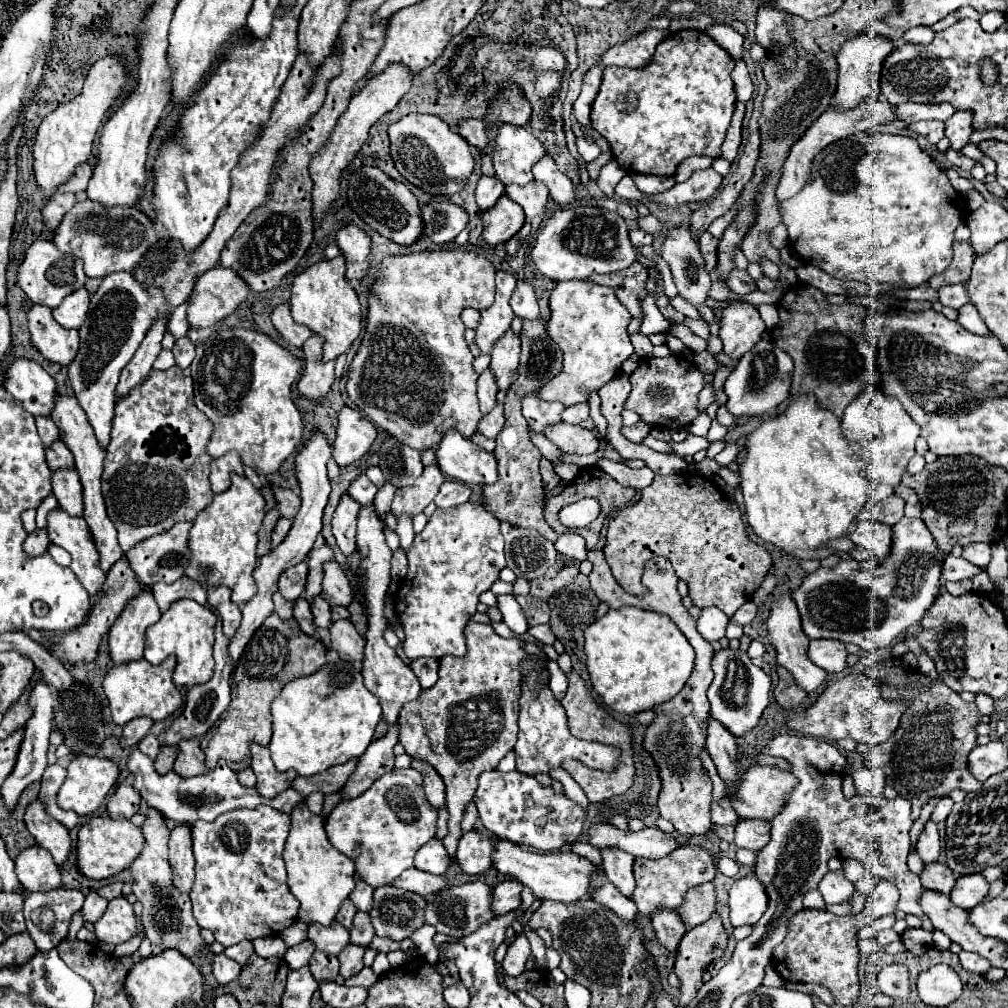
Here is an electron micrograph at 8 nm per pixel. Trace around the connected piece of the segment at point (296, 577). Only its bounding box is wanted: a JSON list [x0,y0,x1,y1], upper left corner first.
[278,561,308,601]

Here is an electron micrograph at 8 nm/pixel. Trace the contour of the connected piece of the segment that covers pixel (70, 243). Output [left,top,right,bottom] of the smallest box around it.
[52,199,158,277]

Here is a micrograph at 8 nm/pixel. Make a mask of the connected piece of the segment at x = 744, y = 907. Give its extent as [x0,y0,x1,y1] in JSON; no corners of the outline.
[730,873,768,927]

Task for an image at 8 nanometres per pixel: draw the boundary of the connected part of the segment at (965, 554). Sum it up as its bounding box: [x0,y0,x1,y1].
[962,543,990,567]

